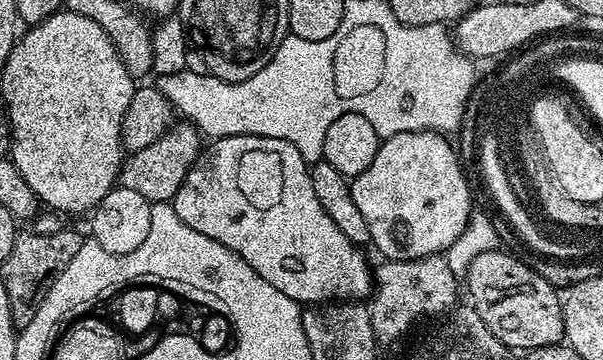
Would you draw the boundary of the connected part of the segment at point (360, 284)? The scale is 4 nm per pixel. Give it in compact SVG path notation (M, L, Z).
M239 134L229 138L218 138L201 149L200 154L196 157L196 162L192 165L192 171L188 173L186 180L182 180L182 184L178 188L178 192L172 197L171 203L174 212L178 212L178 217L186 224L190 224L190 228L194 228L194 232L202 232L202 236L210 236L210 240L218 240L218 244L240 254L242 260L246 260L246 264L250 264L250 268L254 268L254 272L258 272L258 276L262 276L262 280L274 284L274 288L278 288L278 292L282 292L285 296L290 296L290 300L301 304L323 304L333 300L367 299L374 290L373 267L371 265L368 267L368 262L364 259L365 251L356 243L346 240L345 234L334 225L334 220L330 220L330 216L326 216L322 204L318 204L314 184L310 184L311 175L309 163L304 161L298 148L294 148L294 144L290 144L286 140L263 138L257 134Z

